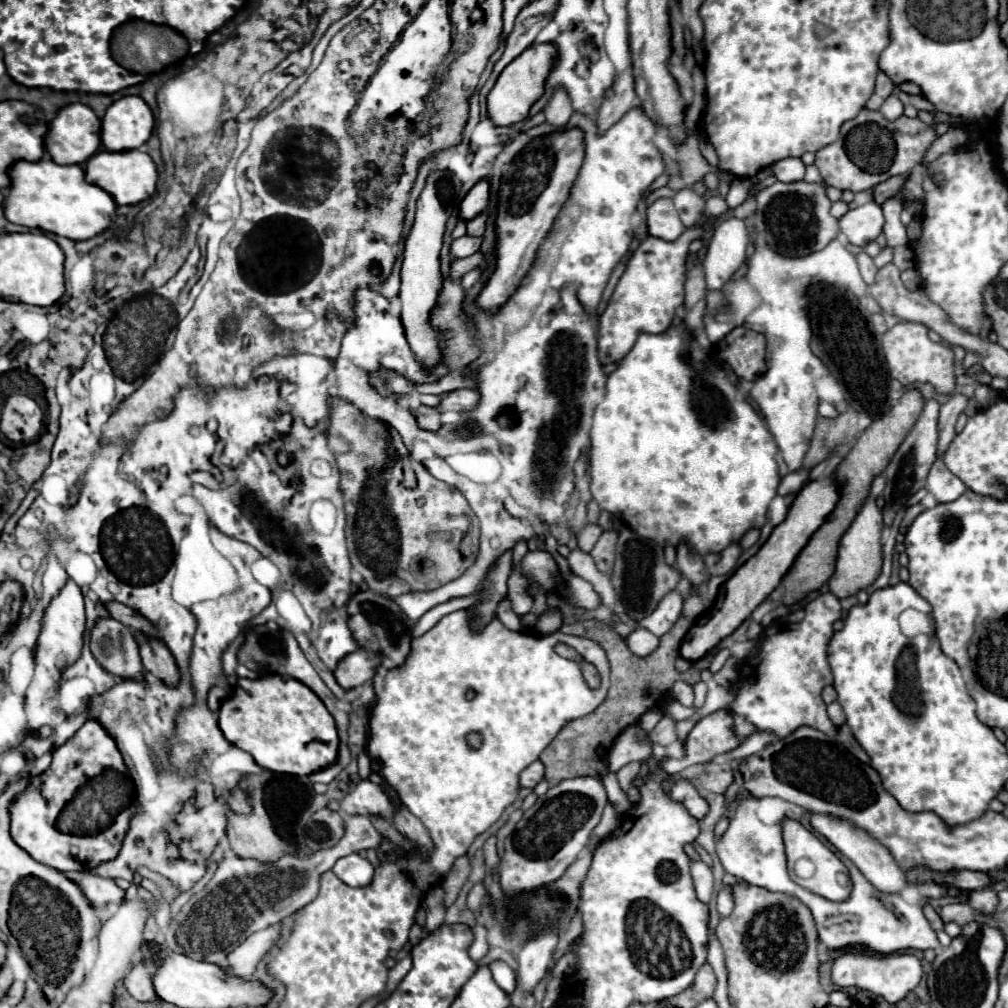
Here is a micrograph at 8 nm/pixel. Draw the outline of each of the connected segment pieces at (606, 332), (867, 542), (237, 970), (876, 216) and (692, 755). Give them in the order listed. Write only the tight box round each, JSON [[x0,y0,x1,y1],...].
[[599,218,717,363],[827,475,885,597],[221,925,279,979],[839,201,885,247],[657,709,745,775]]

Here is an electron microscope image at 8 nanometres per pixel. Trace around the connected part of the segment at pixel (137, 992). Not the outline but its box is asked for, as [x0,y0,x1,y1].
[123,963,159,1001]

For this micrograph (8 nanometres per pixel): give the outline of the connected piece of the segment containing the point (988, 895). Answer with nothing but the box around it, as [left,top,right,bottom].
[971,889,997,913]

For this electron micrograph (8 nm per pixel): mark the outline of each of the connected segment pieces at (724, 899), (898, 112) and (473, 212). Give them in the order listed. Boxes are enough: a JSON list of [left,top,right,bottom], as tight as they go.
[[717,887,733,917],[881,95,903,119],[459,181,489,221]]

